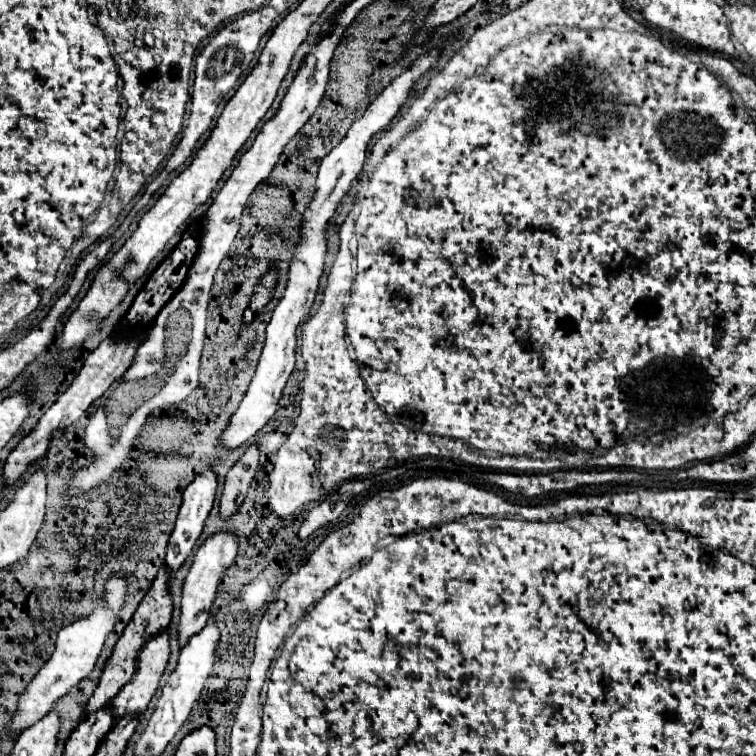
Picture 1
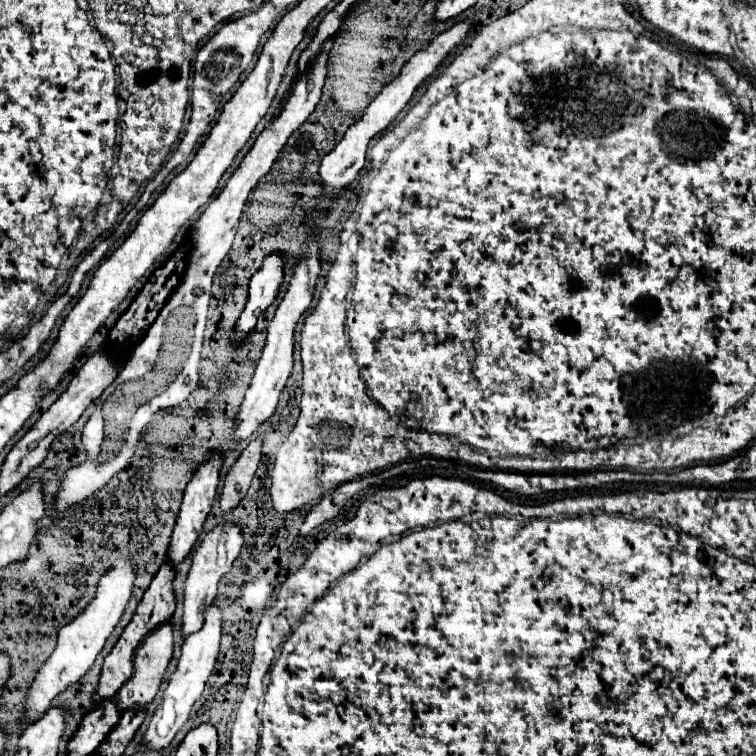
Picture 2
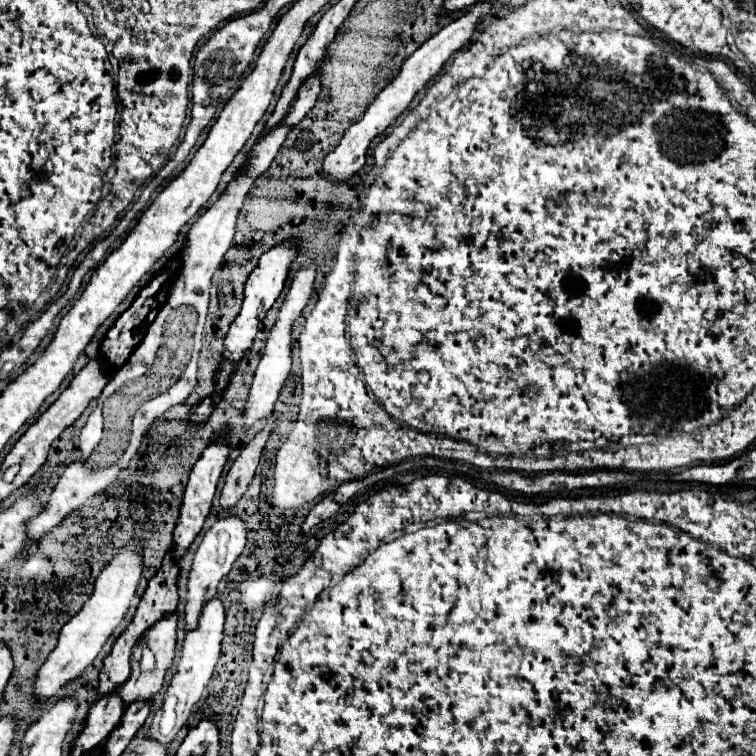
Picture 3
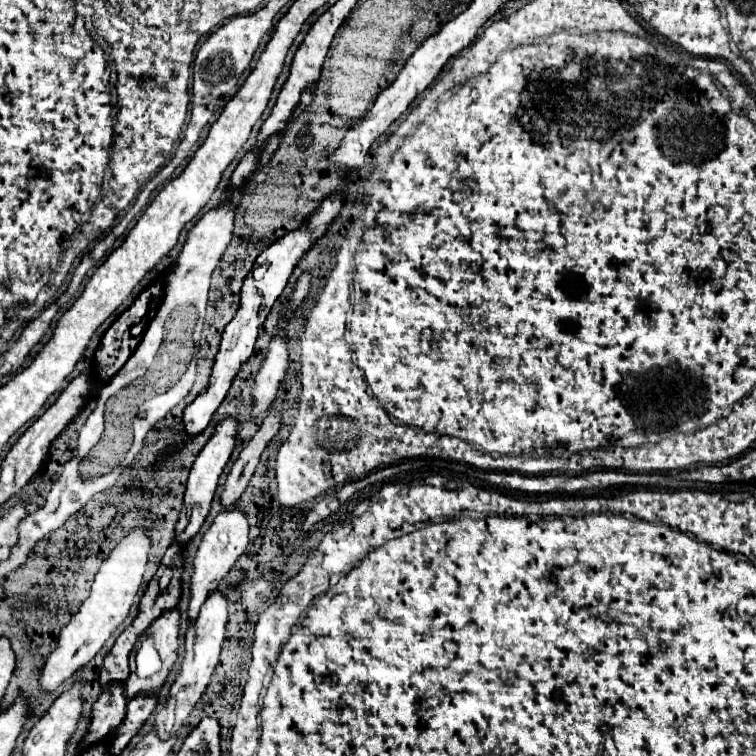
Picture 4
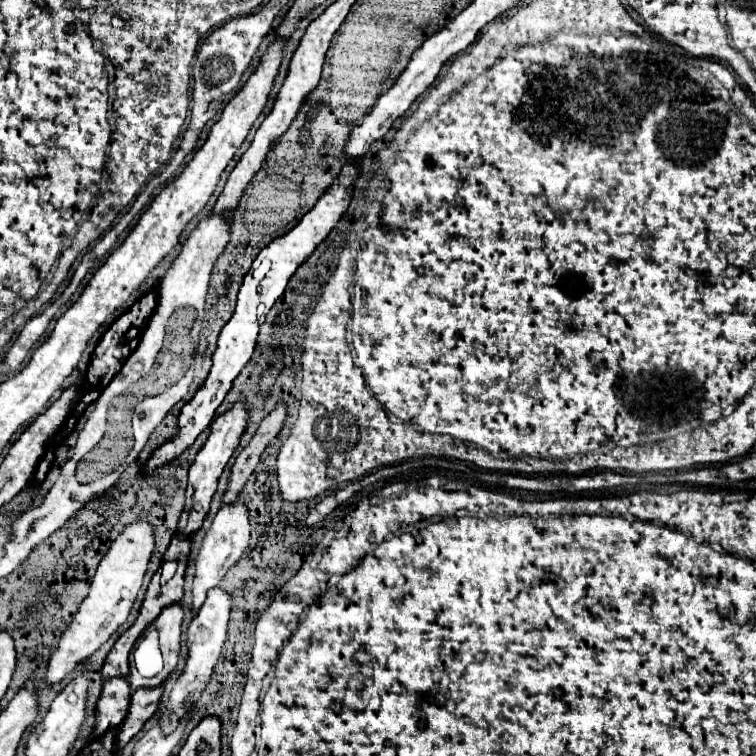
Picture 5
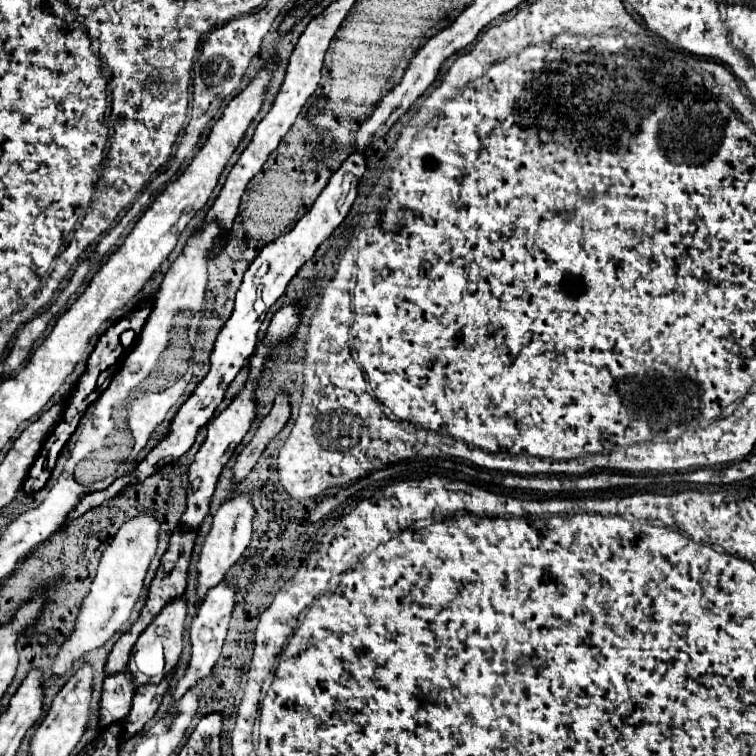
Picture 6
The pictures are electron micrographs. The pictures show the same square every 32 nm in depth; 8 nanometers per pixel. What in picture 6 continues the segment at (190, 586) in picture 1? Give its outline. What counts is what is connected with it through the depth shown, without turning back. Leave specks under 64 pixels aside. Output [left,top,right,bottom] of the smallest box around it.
[198,494,256,600]

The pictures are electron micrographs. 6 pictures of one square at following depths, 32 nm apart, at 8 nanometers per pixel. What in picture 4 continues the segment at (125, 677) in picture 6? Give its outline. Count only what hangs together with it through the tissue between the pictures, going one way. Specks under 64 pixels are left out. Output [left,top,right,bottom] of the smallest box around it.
[84,682,128,746]

